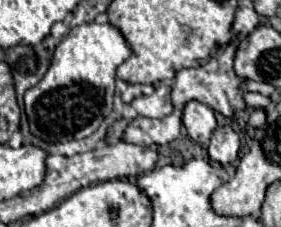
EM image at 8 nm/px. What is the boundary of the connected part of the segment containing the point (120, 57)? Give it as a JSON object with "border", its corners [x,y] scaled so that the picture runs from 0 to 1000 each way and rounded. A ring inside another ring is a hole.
{"border":[[[302,97],[253,123],[196,211],[167,335],[89,414],[89,493],[110,581],[167,626],[302,608],[331,590],[402,476],[409,317],[466,247],[445,159],[402,106]]]}

